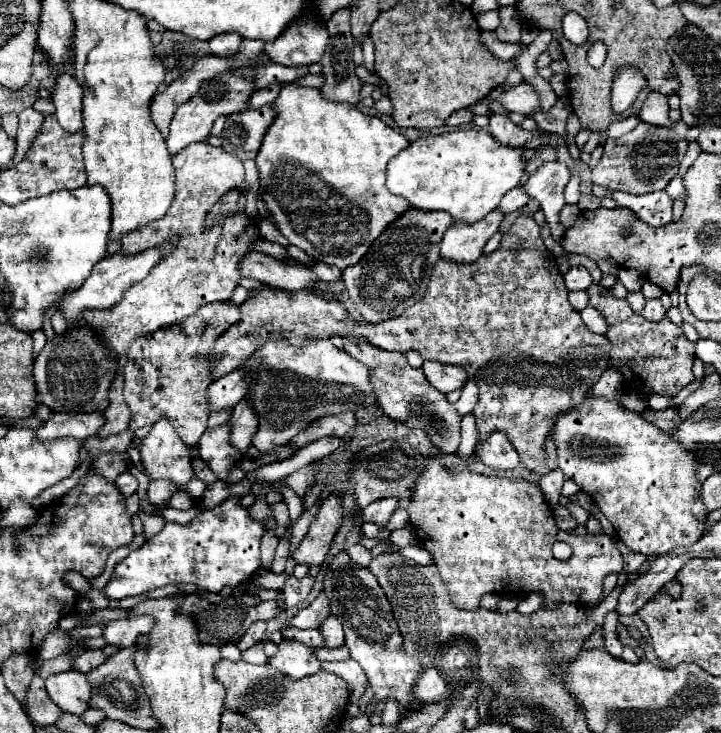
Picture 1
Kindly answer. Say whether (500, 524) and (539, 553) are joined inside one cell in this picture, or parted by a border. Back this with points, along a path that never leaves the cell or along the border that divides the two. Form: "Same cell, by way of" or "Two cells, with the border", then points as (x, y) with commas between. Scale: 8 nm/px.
Same cell, by way of (529, 543)

